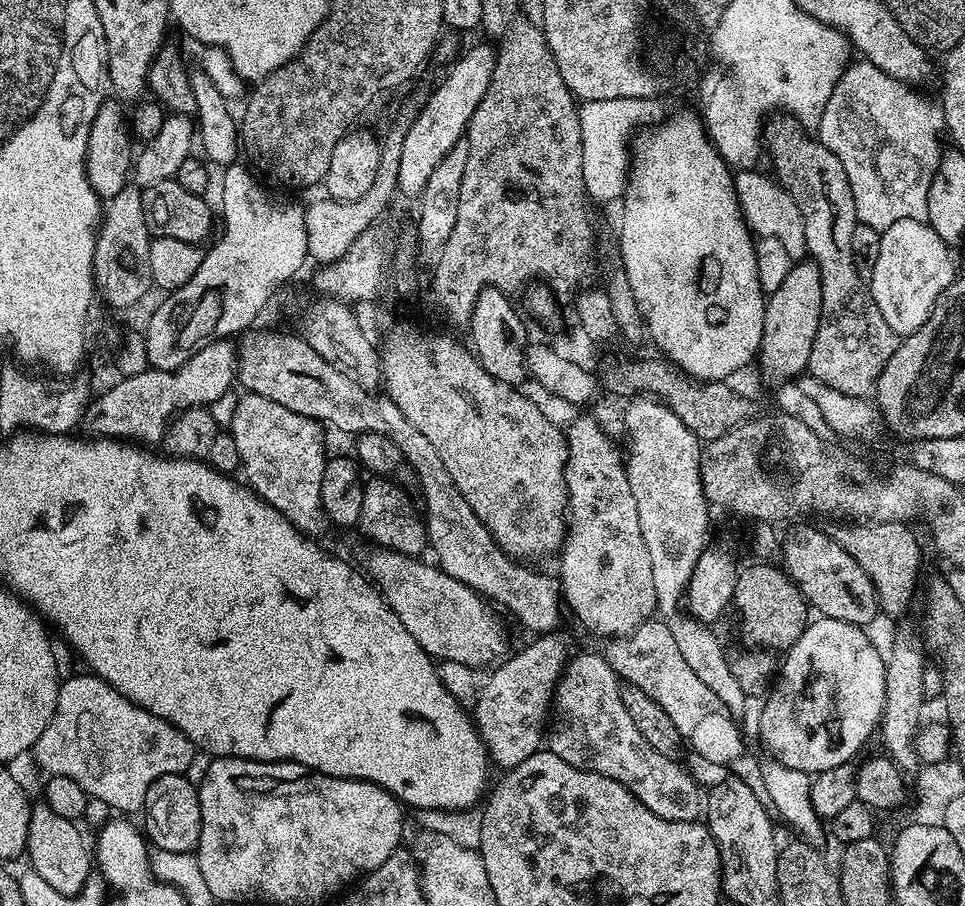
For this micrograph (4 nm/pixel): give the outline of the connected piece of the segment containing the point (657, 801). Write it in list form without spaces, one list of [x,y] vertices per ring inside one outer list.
[[[599,651],[580,652],[575,656],[576,653],[565,663],[560,681],[556,684],[556,694],[550,709],[550,731],[546,736],[547,747],[570,766],[622,782],[634,794],[634,798],[638,798],[638,802],[658,814],[658,818],[678,822],[696,820],[696,811],[699,808],[701,811],[702,808],[701,789],[681,765],[679,768],[676,760],[658,754],[658,750],[654,750],[654,746],[650,746],[650,742],[642,738],[638,726],[634,726],[624,705],[622,680],[608,665],[606,656]]]

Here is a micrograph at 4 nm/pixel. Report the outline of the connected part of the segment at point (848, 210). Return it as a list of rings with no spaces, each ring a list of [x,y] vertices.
[[[772,114],[765,119],[762,144],[766,149],[766,156],[772,159],[775,179],[780,187],[787,190],[790,198],[794,198],[794,206],[798,206],[798,214],[802,214],[806,256],[816,263],[822,280],[822,314],[818,334],[810,350],[808,372],[813,376],[813,381],[842,394],[867,397],[875,389],[876,380],[882,374],[886,362],[890,362],[890,354],[894,354],[898,337],[894,330],[890,330],[890,326],[886,326],[886,318],[882,318],[882,310],[878,310],[869,285],[858,274],[858,270],[854,270],[854,258],[850,254],[850,234],[856,229],[858,221],[846,171],[842,162],[838,162],[836,155],[826,145],[787,114]]]

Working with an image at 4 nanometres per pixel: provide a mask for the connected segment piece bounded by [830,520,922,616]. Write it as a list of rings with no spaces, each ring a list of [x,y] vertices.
[[[840,522],[830,535],[874,582],[883,615],[900,615],[911,602],[922,564],[922,552],[913,532],[900,522]]]

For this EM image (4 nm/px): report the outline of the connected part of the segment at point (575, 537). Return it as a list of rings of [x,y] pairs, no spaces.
[[[580,416],[569,428],[566,428],[566,439],[568,441],[568,465],[564,468],[566,474],[566,486],[568,487],[568,507],[566,519],[568,530],[564,538],[562,553],[559,555],[560,570],[558,577],[563,588],[563,603],[567,611],[576,615],[576,620],[588,632],[597,632],[605,638],[619,638],[630,636],[640,624],[653,619],[656,612],[656,595],[654,594],[654,569],[650,566],[650,550],[646,550],[646,541],[642,538],[642,526],[638,523],[638,506],[634,503],[634,494],[630,494],[630,482],[624,469],[622,452],[612,445],[612,440],[600,429],[600,424],[592,416]]]

